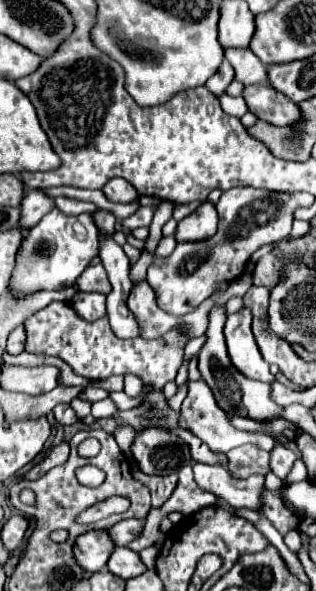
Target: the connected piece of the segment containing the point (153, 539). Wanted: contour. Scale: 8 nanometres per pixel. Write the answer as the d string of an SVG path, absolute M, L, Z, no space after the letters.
M150 511L148 513L148 517L146 517L146 523L144 523L144 529L142 529L142 535L138 537L138 539L134 539L134 541L130 541L130 549L132 551L136 551L136 553L140 553L142 549L146 549L146 547L152 547L154 543L158 543L164 535L162 533L158 533L158 523L162 521L162 513L160 511Z

